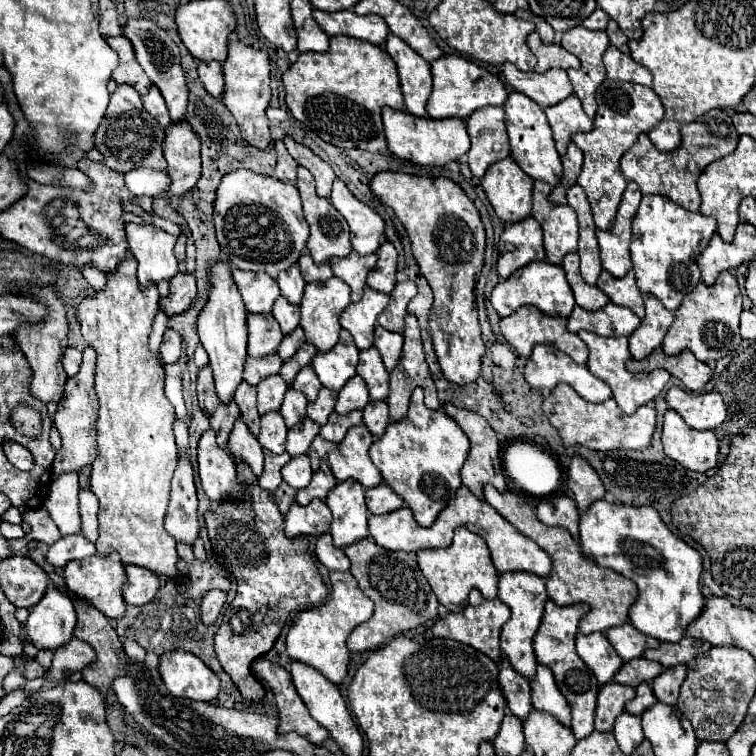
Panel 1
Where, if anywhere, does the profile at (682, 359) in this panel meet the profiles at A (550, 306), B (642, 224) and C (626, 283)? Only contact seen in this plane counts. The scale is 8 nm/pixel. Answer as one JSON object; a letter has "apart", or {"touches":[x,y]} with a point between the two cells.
{"A":"apart","B":"apart","C":"apart"}

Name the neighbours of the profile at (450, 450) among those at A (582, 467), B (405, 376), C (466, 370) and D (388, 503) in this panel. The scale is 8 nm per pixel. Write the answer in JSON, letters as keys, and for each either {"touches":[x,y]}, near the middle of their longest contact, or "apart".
{"A":"apart","B":{"touches":[424,403]},"C":"apart","D":{"touches":[395,493]}}

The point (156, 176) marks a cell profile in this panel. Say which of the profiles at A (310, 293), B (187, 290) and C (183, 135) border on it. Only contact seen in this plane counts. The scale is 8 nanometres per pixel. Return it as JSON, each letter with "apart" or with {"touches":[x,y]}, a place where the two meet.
{"A":"apart","B":"apart","C":{"touches":[169,179]}}

